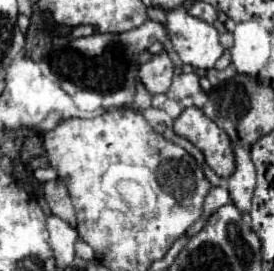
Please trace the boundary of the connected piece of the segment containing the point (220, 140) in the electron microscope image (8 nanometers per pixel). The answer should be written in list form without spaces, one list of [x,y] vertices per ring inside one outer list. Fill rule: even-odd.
[[[186,107],[174,121],[174,131],[192,141],[204,153],[206,163],[218,177],[228,179],[236,171],[234,147],[228,135],[214,121],[210,121],[202,109]]]

